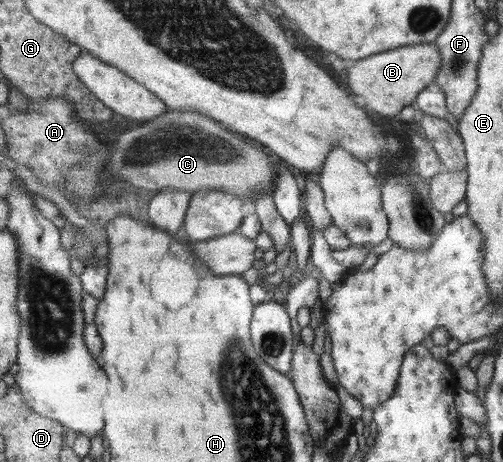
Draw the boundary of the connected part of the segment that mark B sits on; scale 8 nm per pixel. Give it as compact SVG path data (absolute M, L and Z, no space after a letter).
M434 42L409 43L355 60L353 67L347 70L347 90L361 96L366 108L391 118L398 115L404 106L414 106L417 93L434 82L439 69L440 56Z

